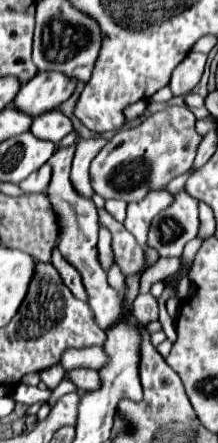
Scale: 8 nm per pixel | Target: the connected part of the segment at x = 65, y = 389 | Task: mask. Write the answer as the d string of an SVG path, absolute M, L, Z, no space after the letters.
M64 378L60 384L58 385L58 387L56 387L56 389L52 390L52 394L50 396L50 399L48 401L50 407L54 407L54 405L56 404L56 401L58 401L58 399L60 399L60 397L62 397L65 394L68 394L70 392L73 392L76 390L75 385L69 380Z

